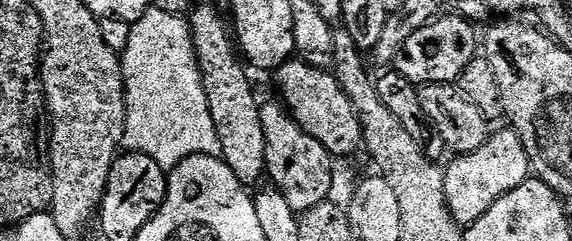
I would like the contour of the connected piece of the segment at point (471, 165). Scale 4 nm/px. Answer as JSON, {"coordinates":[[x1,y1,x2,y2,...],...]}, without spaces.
{"coordinates":[[506,130,507,132,499,132,488,135,480,148,471,148,459,154,459,157,452,162,451,165,446,165,443,177,445,178,445,186,448,190,455,188,467,188,467,217,468,221,476,220,486,214,491,206,497,202,503,195,509,194,515,187,521,186,532,175,531,159,527,153,528,145,525,143,522,136,514,130]]}

